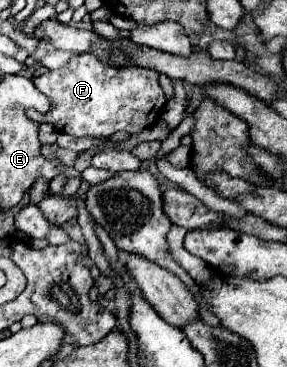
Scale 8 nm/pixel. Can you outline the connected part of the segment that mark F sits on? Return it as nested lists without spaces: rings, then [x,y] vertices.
[[[74,55],[64,67],[36,77],[34,85],[52,99],[54,111],[40,114],[28,109],[26,115],[36,123],[50,123],[72,137],[112,137],[118,131],[140,133],[158,121],[158,113],[166,103],[156,71],[106,67],[94,55]]]

